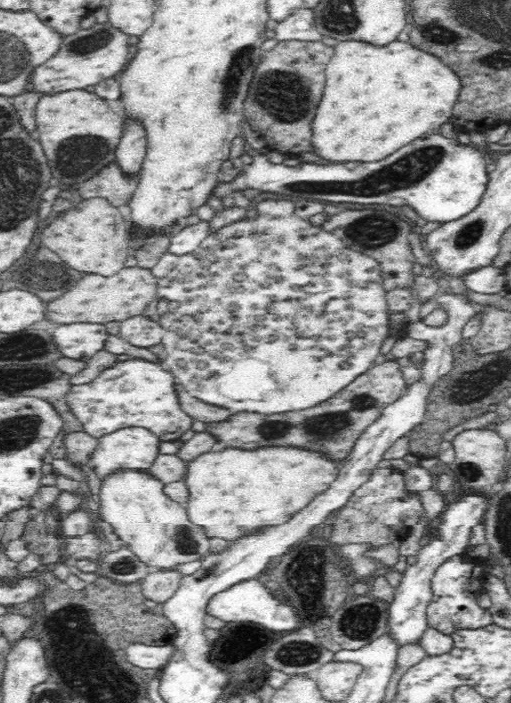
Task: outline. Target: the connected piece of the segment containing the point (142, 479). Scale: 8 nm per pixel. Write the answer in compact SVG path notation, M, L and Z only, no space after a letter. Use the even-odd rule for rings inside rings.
M119 467L118 470L110 470L101 479L100 492L97 501L101 520L109 522L125 543L134 551L134 554L146 562L153 569L172 569L174 564L184 564L184 562L194 562L202 556L210 553L210 536L205 528L194 524L188 517L185 505L178 504L165 493L165 484L146 470L136 470L130 467Z

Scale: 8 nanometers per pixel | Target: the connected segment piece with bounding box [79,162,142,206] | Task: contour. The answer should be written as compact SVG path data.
M112 162L96 176L81 182L82 198L106 198L114 206L128 205L140 182L142 172L126 172L120 164Z

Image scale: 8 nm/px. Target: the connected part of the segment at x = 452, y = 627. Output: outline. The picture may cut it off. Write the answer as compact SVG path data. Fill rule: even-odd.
M456 555L435 570L431 580L433 595L426 609L427 624L450 636L465 630L483 629L492 624L490 613L476 601L481 590L478 577L484 573L483 567L481 561Z

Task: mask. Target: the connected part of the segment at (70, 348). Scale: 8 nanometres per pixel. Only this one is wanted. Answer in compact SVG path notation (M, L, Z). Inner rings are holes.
M86 323L58 325L49 334L59 357L85 361L102 350L108 336L104 325Z

